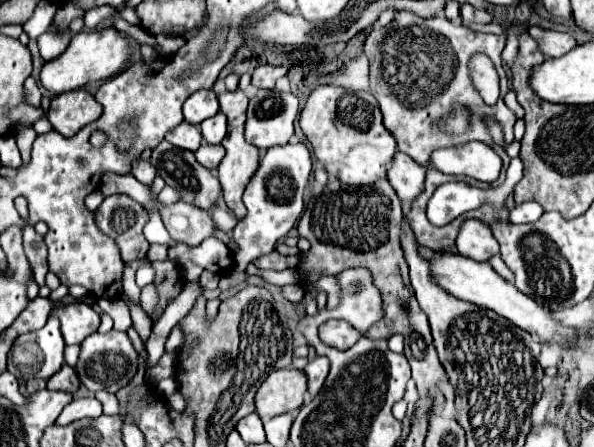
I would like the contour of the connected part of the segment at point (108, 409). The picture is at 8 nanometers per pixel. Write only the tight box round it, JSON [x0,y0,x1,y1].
[94,391,118,415]

